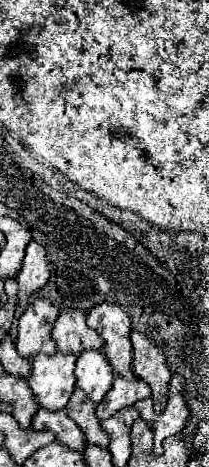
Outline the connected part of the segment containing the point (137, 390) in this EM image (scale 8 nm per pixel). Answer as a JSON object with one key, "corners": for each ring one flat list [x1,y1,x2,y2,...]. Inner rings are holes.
{"corners":[[116,376,110,392,106,394,106,400,102,400,102,404,96,406,96,416,98,420,106,420,144,398,150,398,150,388,146,388,146,384,142,384,138,378,128,382]]}

